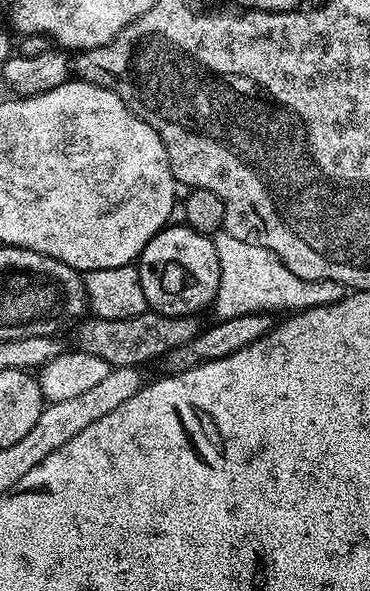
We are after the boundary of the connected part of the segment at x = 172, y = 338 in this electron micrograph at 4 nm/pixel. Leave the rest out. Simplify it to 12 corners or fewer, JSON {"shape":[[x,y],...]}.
{"shape":[[88,316],[75,345],[143,367],[200,333],[195,317]]}

